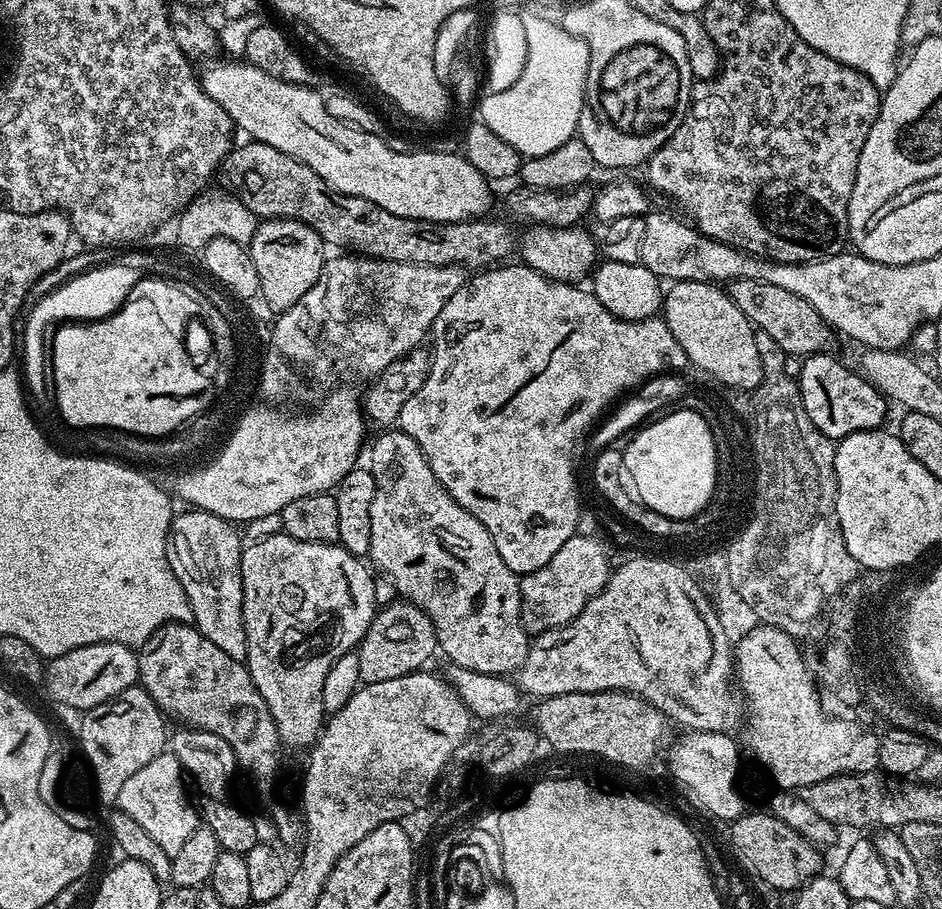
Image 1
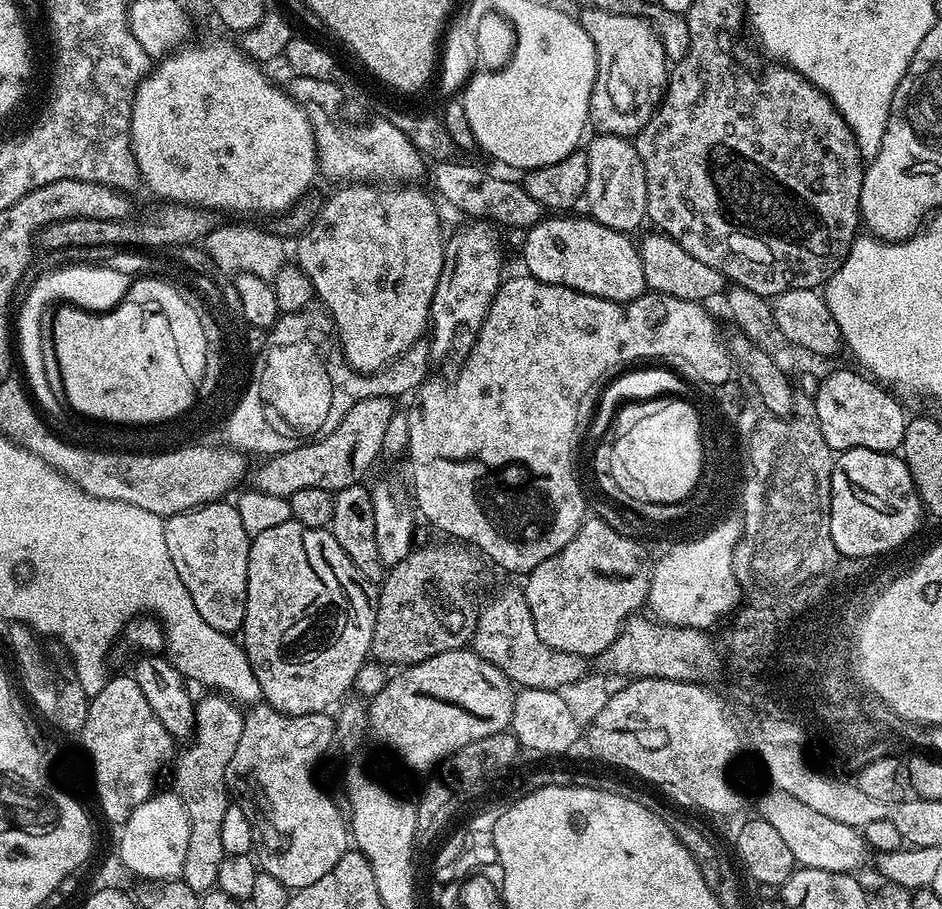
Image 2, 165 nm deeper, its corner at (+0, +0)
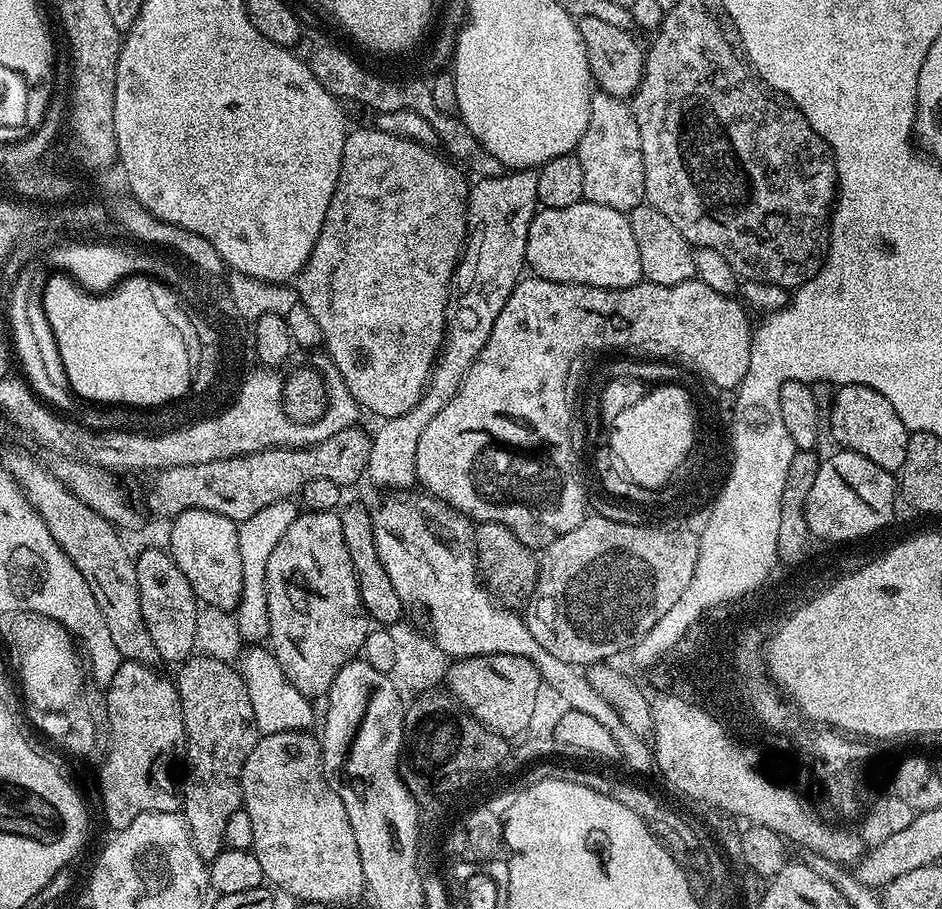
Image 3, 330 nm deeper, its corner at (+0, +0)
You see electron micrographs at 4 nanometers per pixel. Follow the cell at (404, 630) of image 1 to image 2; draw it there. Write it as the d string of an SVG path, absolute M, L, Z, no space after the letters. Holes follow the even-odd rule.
M463 542L444 543L448 544L428 544L425 548L413 547L411 554L402 558L402 562L387 569L375 597L376 621L371 655L379 663L385 666L417 664L426 658L434 658L434 654L439 652L465 647L476 633L478 607L476 608L476 596L472 591L480 580L480 571L483 570L485 561L481 553Z

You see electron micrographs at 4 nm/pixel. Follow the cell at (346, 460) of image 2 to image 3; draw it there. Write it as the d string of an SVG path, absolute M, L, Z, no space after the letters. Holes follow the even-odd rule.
M353 426L346 430L338 430L338 434L326 438L320 444L310 444L306 448L271 447L264 452L249 452L243 456L232 456L228 460L215 460L194 466L161 468L147 477L149 480L144 488L145 505L143 504L143 507L145 509L148 507L156 516L167 516L167 518L173 518L182 514L183 511L197 508L213 511L239 522L249 518L264 506L295 497L300 489L306 486L306 482L314 482L314 478L330 478L330 482L341 486L354 483L359 476L365 475L371 445L371 435L367 431L364 433L360 426Z

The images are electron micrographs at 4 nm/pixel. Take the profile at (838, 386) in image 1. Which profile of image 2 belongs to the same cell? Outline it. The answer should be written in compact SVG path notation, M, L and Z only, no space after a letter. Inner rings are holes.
M840 368L821 379L814 403L822 438L826 438L837 453L851 448L895 453L904 437L904 408L888 393L891 391L883 383L856 372Z

